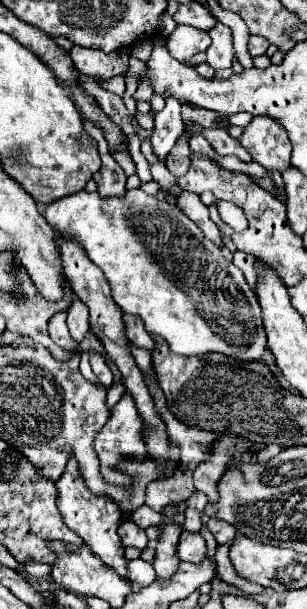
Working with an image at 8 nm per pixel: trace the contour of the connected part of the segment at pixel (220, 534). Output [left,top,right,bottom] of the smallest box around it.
[207,517,237,545]

